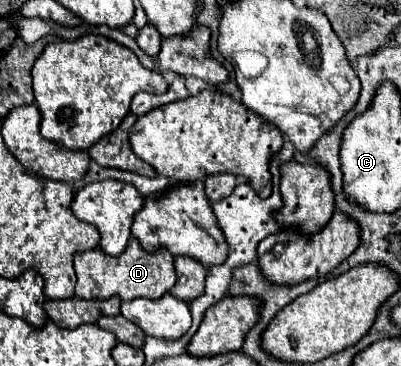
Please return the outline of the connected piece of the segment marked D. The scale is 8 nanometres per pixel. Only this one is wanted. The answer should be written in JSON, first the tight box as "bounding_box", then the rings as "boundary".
{"bounding_box":[74,240,176,300],"boundary":[[[130,240],[126,250],[120,256],[108,256],[100,248],[76,252],[74,254],[74,270],[76,270],[76,296],[90,300],[106,300],[118,294],[122,300],[132,298],[160,298],[164,296],[176,282],[174,272],[174,256],[166,248],[156,248],[156,252],[146,252],[138,240]]]}

